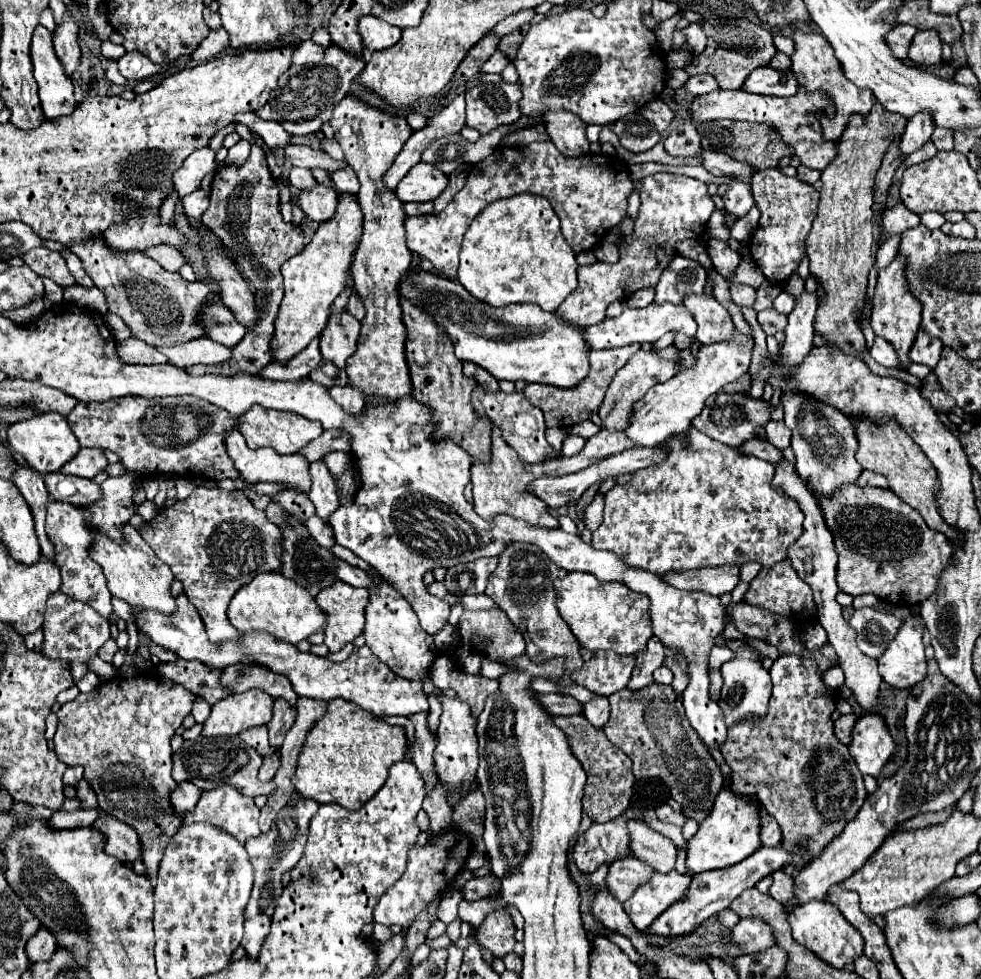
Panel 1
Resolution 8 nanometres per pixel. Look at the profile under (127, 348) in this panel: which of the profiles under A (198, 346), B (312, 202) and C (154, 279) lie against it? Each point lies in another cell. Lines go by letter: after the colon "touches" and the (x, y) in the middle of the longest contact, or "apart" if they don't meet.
A: touches (164, 354)
B: apart
C: touches (145, 341)

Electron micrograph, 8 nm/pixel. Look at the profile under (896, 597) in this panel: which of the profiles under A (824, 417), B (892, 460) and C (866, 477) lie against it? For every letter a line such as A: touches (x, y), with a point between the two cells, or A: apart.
A: touches (837, 491)
B: touches (920, 514)
C: touches (870, 486)

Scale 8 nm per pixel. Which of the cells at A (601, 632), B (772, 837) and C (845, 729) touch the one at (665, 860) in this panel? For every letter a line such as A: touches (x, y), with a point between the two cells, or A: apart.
A: apart
B: apart
C: apart

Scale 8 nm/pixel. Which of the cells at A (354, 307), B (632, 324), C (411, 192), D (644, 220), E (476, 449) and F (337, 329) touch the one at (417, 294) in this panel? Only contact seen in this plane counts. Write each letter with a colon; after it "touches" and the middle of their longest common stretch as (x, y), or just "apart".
A: apart
B: touches (586, 340)
C: apart
D: touches (568, 321)
E: touches (436, 324)
F: apart

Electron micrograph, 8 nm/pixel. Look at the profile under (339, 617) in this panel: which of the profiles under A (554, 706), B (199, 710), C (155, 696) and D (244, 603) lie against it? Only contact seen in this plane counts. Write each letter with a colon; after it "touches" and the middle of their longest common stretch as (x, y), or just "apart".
A: apart
B: apart
C: apart
D: touches (322, 610)

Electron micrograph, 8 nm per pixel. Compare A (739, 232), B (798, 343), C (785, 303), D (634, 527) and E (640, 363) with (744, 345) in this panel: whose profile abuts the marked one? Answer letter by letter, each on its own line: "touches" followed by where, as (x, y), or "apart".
A: apart
B: apart
C: apart
D: touches (679, 434)
E: touches (645, 395)

